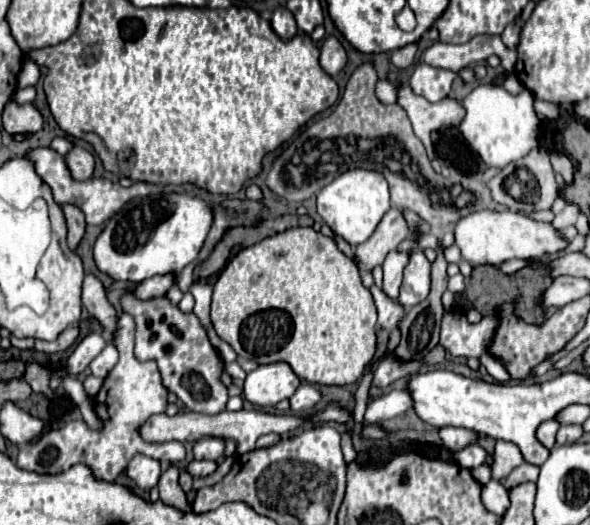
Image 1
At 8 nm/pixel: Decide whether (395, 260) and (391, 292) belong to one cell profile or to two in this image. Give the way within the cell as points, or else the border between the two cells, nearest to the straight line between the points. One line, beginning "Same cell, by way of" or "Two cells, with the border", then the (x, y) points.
Same cell, by way of (392, 276)

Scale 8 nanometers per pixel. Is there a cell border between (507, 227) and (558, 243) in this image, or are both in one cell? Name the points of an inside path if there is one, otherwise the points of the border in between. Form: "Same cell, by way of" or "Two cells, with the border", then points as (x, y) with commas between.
Same cell, by way of (529, 243)

